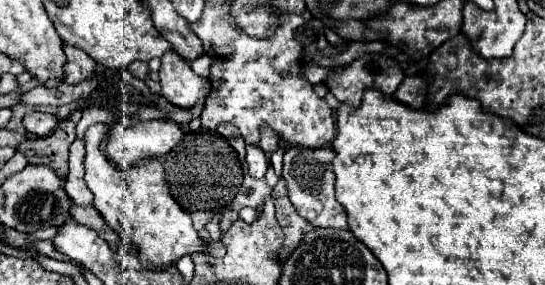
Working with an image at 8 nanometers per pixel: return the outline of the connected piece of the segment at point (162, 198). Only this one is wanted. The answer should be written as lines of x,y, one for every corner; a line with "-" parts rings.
96,123
88,127
86,145
86,185
94,193
94,207
106,219
106,223
124,239
132,241
140,249
140,261
144,267
164,267
176,263
182,255
208,253
204,241
200,241
192,219
172,199
162,163
158,159
140,161
130,169
120,169
104,153
108,139
108,123

